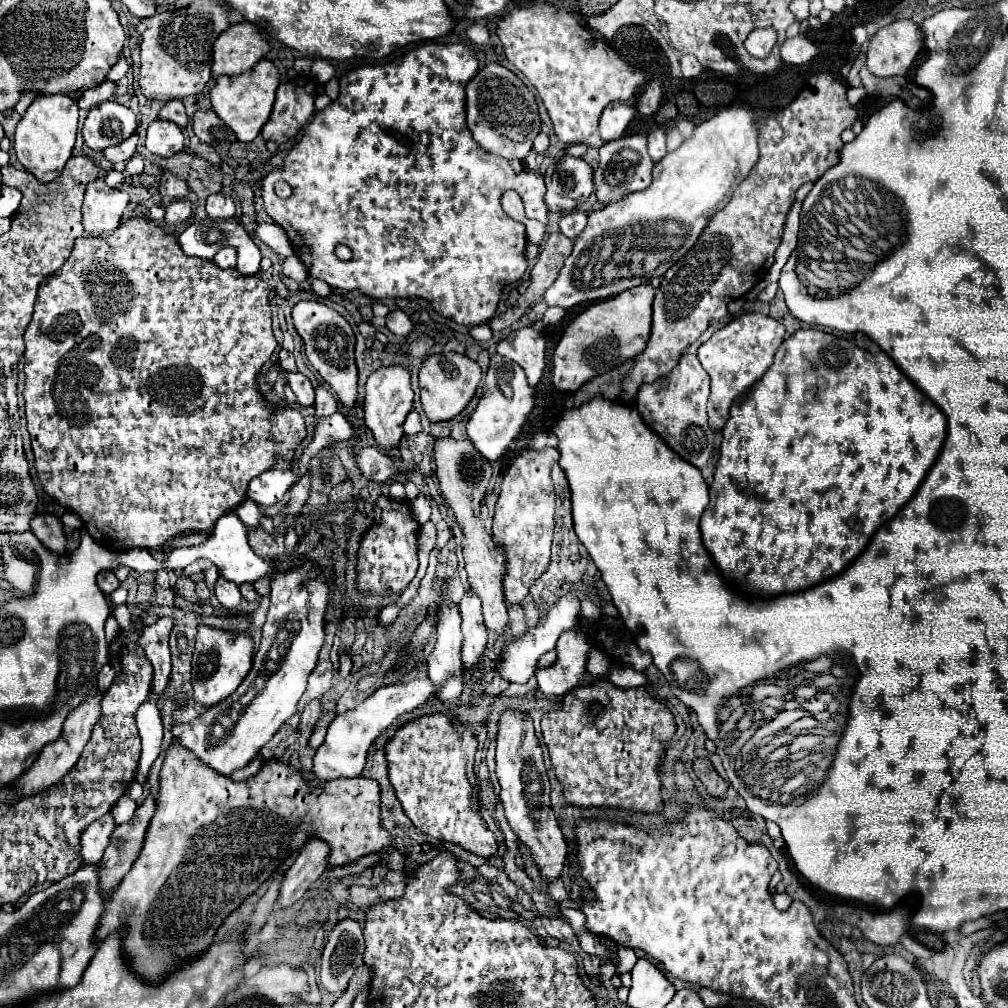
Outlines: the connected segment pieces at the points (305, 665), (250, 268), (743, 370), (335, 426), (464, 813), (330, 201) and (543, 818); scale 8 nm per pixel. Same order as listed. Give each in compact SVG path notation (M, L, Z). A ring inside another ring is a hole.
M305 562L297 570L271 578L271 592L271 608L249 676L231 696L207 708L191 724L173 726L175 740L223 776L247 766L281 724L295 714L297 702L307 688L307 678L315 670L319 650L325 642L329 586L315 562Z
M237 220L195 222L179 236L179 244L187 256L199 256L207 260L213 260L219 248L231 246L237 250L237 270L247 276L257 272L259 248L249 230Z
M749 312L735 320L731 320L727 326L717 330L705 344L699 346L697 358L705 372L711 378L711 396L707 404L707 418L713 432L719 432L723 424L729 418L729 406L737 394L751 388L765 370L773 364L773 354L781 346L785 338L785 328L781 322L773 320L771 316Z
M337 412L333 416L315 416L315 438L303 450L299 468L305 468L307 462L317 454L317 450L323 450L327 446L343 442L349 436L353 436L353 426L345 420L343 414Z
M445 712L419 716L401 726L385 746L389 782L409 820L425 834L453 842L483 858L497 854L497 840L479 816L473 756L477 738Z
M425 42L424 44L414 48L405 54L403 58L395 58L391 62L385 64L369 64L369 66L359 66L353 68L345 74L349 76L357 76L357 84L351 86L351 82L347 82L347 76L343 74L341 80L341 92L339 98L333 100L325 110L315 112L313 122L305 128L303 138L289 150L289 154L285 156L281 168L273 174L267 174L261 180L261 196L263 196L263 204L265 204L265 212L271 216L271 220L275 224L279 224L297 258L307 266L307 274L311 278L321 278L325 280L331 288L341 288L341 290L363 290L367 296L371 298L405 298L405 296L419 296L425 298L435 312L439 312L441 316L457 322L457 324L465 324L465 326L475 326L481 322L487 322L489 318L493 318L493 314L497 312L497 304L501 298L501 292L507 284L521 280L521 276L527 270L527 258L525 258L525 246L527 246L527 238L525 238L525 224L509 218L503 208L501 208L501 196L505 190L515 190L523 204L525 204L525 214L531 220L539 220L543 224L547 224L547 206L543 202L545 196L545 182L541 174L535 174L531 170L523 170L521 174L513 172L511 164L505 158L493 156L491 152L483 150L471 136L467 124L465 124L465 86L467 82L477 74L479 70L479 62L477 56L473 52L471 46L465 44L444 44L437 42ZM401 138L407 140L407 144L401 142ZM277 180L285 180L293 194L287 200L277 198L273 184ZM337 244L345 244L351 248L353 258L351 262L341 262L335 256L335 248Z
M521 710L501 712L499 732L497 732L497 778L501 784L501 800L503 800L505 816L513 832L531 850L533 862L539 868L541 876L547 880L559 878L567 856L567 842L551 810L551 802L549 802L551 784L545 770L541 746L535 736L531 716L527 712Z

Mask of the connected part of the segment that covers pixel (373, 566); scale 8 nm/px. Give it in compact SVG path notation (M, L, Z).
M381 496L377 506L383 510L383 520L381 524L375 524L361 542L357 560L357 584L359 590L371 594L401 594L417 574L419 524L411 518L407 502L395 502Z

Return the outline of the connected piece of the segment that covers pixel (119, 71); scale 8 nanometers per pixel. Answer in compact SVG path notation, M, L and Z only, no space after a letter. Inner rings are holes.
M119 60L119 62L109 70L107 80L109 80L109 82L117 82L119 78L123 78L123 76L127 74L127 70L129 70L129 64L127 64L125 60Z

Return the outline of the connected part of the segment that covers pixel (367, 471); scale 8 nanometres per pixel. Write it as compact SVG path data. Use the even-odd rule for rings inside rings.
M363 448L359 450L359 454L355 456L355 460L359 462L359 470L361 474L367 478L367 480L375 480L375 482L389 482L389 480L395 480L397 474L399 474L399 468L397 464L381 454L377 448Z

